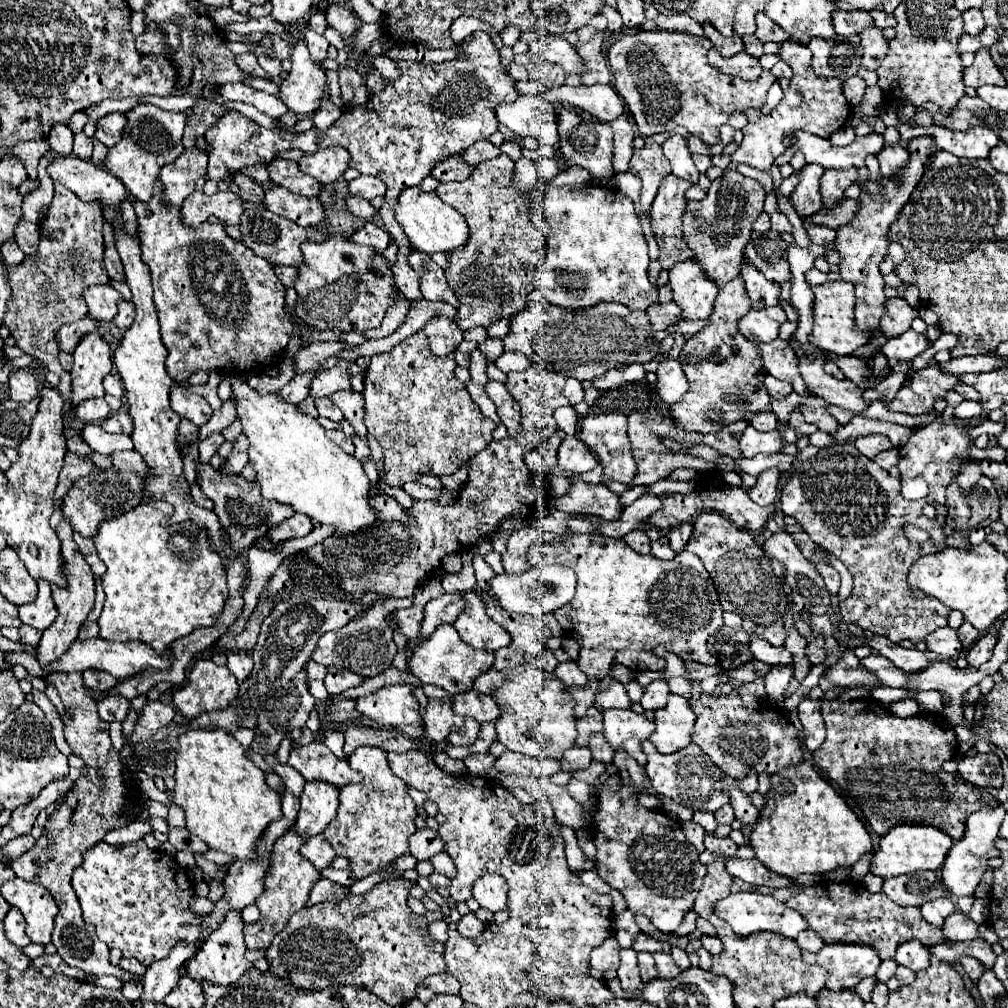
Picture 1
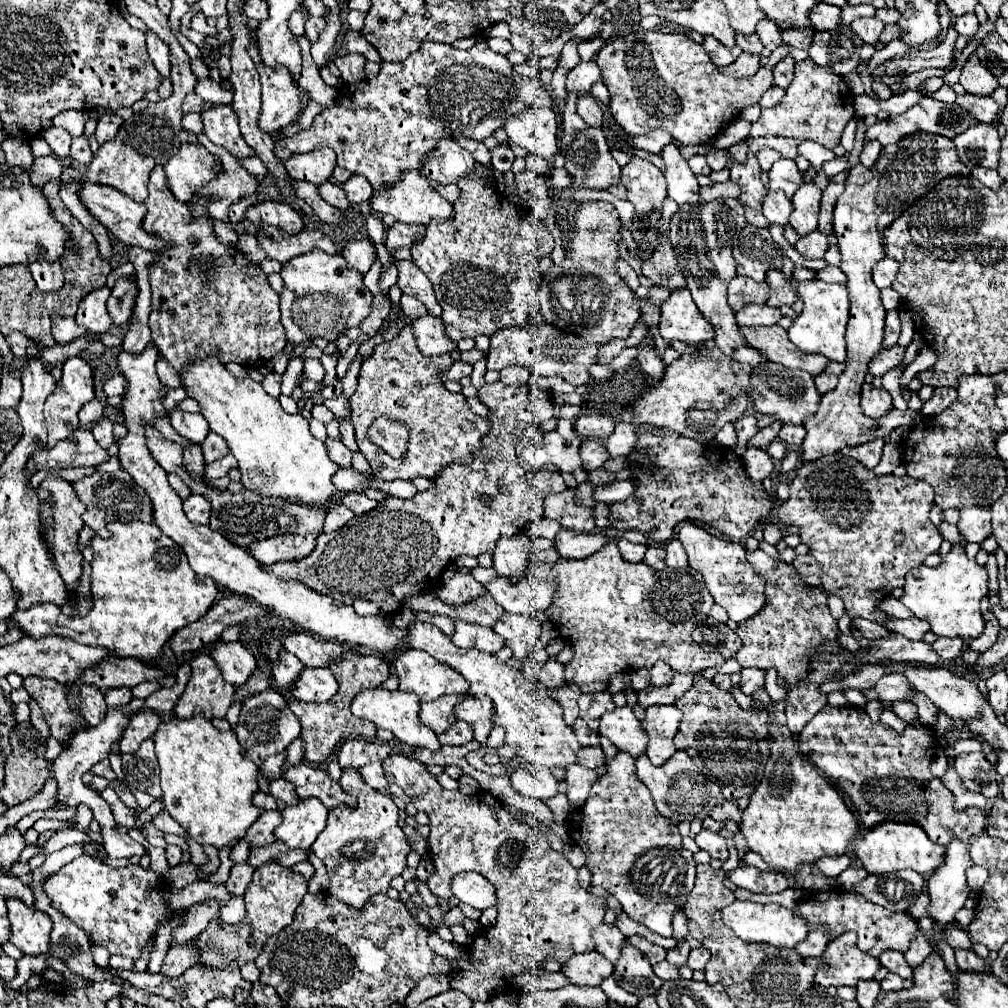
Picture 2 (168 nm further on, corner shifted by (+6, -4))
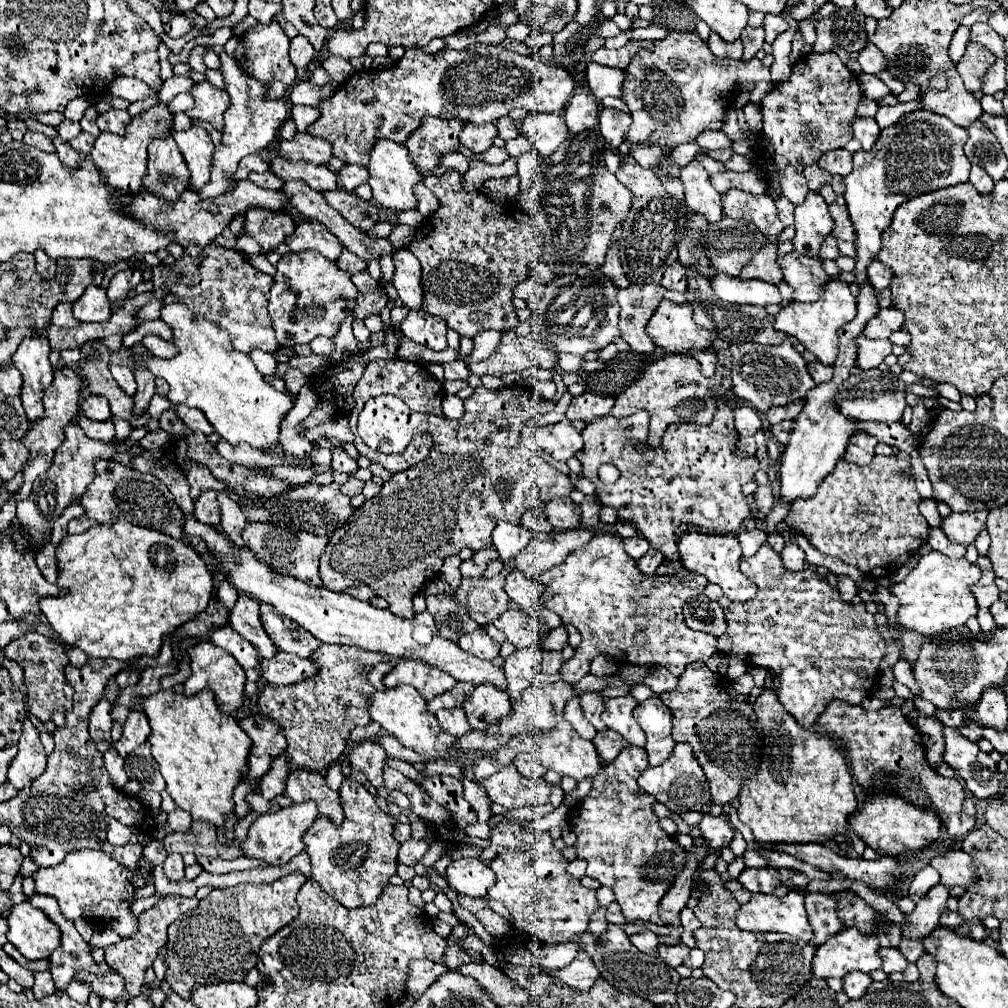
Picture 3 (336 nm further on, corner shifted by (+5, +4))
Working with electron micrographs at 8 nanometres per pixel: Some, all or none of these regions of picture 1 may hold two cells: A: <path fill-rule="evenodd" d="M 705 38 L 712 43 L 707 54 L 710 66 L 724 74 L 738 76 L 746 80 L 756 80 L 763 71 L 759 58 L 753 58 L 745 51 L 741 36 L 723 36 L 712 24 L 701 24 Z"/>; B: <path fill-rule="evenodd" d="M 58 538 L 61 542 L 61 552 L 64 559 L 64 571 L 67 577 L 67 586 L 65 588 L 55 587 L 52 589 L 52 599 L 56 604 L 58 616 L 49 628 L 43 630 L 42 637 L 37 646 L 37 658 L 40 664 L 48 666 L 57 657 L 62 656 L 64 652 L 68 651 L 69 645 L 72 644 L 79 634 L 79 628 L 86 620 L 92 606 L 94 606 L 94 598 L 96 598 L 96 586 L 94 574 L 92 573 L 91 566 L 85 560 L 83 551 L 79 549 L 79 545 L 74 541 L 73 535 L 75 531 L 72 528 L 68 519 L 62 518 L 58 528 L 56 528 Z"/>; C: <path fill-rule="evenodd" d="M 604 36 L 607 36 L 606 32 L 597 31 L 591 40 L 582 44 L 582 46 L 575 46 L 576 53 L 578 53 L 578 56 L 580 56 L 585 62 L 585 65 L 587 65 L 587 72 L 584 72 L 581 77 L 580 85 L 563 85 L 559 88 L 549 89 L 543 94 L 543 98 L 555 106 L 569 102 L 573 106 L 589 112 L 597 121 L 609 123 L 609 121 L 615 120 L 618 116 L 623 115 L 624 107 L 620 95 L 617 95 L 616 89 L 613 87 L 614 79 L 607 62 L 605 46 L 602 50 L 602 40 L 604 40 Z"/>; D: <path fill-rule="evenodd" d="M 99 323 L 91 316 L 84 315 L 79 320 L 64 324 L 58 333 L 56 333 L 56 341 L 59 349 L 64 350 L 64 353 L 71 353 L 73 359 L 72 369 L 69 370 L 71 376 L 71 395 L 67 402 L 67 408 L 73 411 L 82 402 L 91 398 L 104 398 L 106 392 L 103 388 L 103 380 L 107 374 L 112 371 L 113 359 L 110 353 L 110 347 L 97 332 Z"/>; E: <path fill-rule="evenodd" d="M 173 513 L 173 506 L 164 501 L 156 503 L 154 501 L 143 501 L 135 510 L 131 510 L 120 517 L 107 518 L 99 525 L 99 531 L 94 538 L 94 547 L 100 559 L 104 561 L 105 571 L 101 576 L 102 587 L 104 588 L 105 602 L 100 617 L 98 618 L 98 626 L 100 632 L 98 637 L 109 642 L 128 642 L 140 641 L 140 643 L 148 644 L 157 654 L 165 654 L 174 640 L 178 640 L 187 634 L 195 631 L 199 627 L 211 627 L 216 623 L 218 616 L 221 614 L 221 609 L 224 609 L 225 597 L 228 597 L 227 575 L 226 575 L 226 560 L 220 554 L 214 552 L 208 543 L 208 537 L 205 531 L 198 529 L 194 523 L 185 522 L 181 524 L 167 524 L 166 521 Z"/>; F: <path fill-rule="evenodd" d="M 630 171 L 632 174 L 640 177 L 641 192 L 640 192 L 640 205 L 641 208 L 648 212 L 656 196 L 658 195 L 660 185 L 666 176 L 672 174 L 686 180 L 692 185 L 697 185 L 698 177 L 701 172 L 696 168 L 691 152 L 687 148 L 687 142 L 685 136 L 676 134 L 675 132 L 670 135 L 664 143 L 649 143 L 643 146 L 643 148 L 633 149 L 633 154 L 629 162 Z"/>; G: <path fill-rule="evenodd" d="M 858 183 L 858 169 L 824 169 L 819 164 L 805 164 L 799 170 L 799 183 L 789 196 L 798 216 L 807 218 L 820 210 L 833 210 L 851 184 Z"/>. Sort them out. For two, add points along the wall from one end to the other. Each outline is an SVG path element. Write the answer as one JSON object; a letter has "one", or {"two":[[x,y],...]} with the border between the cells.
{"A":{"two":[[712,48],[715,48],[725,57],[734,55],[742,50],[744,51]]},"B":"one","C":{"two":[[580,83],[586,85],[597,82],[612,84]]},"D":{"two":[[96,331],[86,335],[75,346],[72,353]]},"E":"one","F":{"two":[[661,146],[662,153],[671,166],[671,173]]},"G":{"two":[[825,169],[820,179],[820,198],[823,208]]}}

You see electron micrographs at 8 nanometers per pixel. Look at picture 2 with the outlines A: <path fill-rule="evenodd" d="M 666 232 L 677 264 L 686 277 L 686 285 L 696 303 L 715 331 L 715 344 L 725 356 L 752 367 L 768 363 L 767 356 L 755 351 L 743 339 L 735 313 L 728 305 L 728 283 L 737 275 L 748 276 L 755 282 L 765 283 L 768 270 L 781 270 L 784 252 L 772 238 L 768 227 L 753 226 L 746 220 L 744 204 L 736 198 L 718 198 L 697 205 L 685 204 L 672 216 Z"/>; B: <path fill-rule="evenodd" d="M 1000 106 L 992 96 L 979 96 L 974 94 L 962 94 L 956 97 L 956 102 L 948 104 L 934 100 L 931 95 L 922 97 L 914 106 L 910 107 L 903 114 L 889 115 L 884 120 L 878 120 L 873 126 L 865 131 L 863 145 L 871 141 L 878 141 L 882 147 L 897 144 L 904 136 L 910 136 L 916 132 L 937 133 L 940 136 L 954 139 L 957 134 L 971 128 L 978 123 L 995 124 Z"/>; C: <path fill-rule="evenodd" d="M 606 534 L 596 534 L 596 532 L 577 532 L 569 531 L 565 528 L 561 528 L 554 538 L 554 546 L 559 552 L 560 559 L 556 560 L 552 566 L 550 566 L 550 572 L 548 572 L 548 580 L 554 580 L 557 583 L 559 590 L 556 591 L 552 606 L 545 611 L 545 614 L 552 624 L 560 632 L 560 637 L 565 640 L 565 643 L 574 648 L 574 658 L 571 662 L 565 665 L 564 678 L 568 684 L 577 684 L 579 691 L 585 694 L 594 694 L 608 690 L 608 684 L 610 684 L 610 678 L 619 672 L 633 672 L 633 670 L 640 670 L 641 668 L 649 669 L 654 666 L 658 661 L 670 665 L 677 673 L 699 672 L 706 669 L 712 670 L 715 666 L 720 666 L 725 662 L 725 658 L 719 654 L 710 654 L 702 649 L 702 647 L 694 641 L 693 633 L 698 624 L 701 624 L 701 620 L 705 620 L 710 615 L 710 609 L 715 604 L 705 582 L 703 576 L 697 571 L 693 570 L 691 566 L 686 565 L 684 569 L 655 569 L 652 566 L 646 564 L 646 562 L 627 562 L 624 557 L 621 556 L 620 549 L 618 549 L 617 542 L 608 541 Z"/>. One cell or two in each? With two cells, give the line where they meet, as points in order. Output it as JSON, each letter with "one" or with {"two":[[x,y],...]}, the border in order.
{"A":{"two":[[749,223],[732,240],[731,249],[737,274]]},"B":{"two":[[955,103],[962,105],[979,122]]},"C":{"two":[[608,543],[586,557],[560,557]]}}

